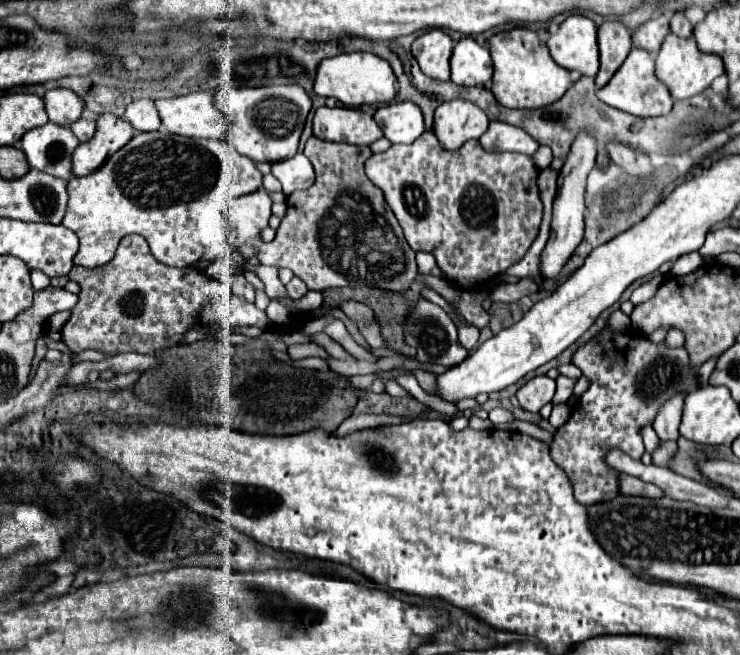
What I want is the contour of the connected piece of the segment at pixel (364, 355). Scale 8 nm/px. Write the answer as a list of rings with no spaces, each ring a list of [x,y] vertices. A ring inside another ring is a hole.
[[[341,320],[329,324],[325,332],[327,332],[333,340],[337,340],[337,342],[339,342],[349,354],[353,354],[357,360],[369,360],[369,362],[373,362],[373,356],[371,356],[365,348],[361,348],[361,346],[349,336],[349,332],[347,332],[347,328],[345,328],[345,324],[343,324]]]

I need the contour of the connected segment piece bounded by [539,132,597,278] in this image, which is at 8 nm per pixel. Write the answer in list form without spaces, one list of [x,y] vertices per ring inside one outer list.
[[[581,132],[575,140],[575,144],[571,146],[571,154],[567,156],[559,178],[557,178],[557,196],[553,200],[553,222],[551,222],[551,236],[549,242],[541,254],[541,276],[545,278],[557,278],[563,264],[569,260],[569,256],[575,252],[577,244],[583,240],[583,216],[585,216],[585,204],[583,204],[583,194],[585,194],[585,184],[587,184],[587,176],[591,172],[591,168],[595,166],[595,138],[591,138],[591,134]]]

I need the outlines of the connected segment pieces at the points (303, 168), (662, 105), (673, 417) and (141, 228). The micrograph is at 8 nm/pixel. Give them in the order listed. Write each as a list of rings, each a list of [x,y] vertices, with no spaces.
[[[297,152],[293,158],[271,164],[271,174],[283,184],[285,194],[309,188],[315,182],[313,166],[303,152]]]
[[[633,48],[629,52],[621,70],[617,70],[617,74],[601,90],[597,90],[597,98],[601,98],[601,102],[605,102],[617,110],[629,112],[633,116],[661,116],[661,114],[669,114],[669,110],[673,108],[673,98],[671,98],[669,90],[655,76],[653,54],[649,54],[647,50],[641,50],[641,48]]]
[[[675,394],[661,406],[657,420],[653,422],[653,428],[659,436],[659,440],[677,440],[679,438],[679,422],[681,422],[681,410],[683,410],[683,394]]]
[[[139,132],[129,144],[125,144],[119,152],[115,152],[99,170],[83,178],[69,180],[69,204],[67,214],[63,218],[63,226],[73,230],[81,242],[79,252],[75,256],[75,264],[85,268],[97,268],[101,264],[107,264],[109,260],[113,260],[121,238],[127,234],[143,236],[149,242],[153,256],[167,266],[187,268],[197,260],[201,260],[203,246],[193,240],[193,228],[197,218],[193,210],[195,204],[191,202],[199,200],[203,194],[213,190],[213,186],[219,180],[221,170],[219,162],[245,162],[245,182],[243,182],[245,192],[261,188],[263,176],[255,168],[255,162],[249,160],[247,156],[241,156],[225,140],[199,140],[163,132]]]

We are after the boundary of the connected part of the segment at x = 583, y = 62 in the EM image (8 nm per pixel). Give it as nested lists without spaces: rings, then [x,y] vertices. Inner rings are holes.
[[[569,16],[547,40],[547,48],[565,70],[577,70],[581,76],[595,76],[599,70],[597,26],[585,16]]]

